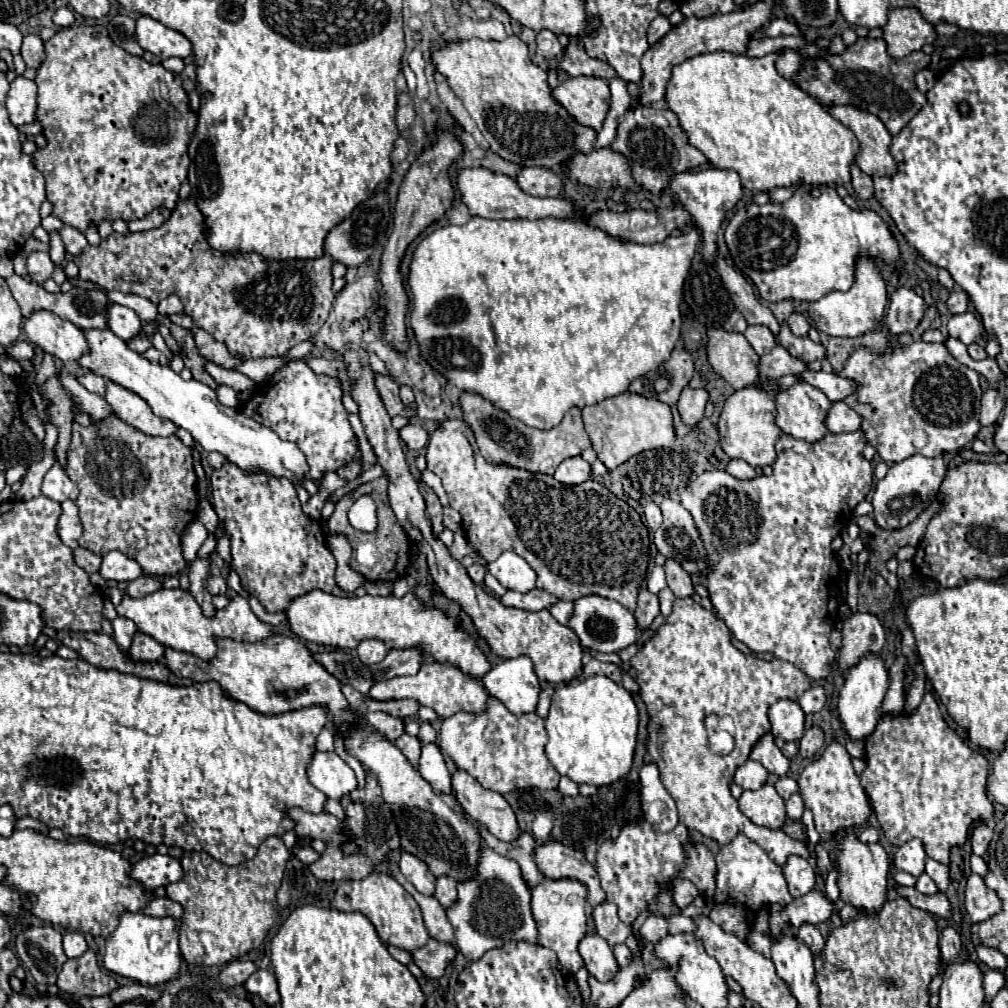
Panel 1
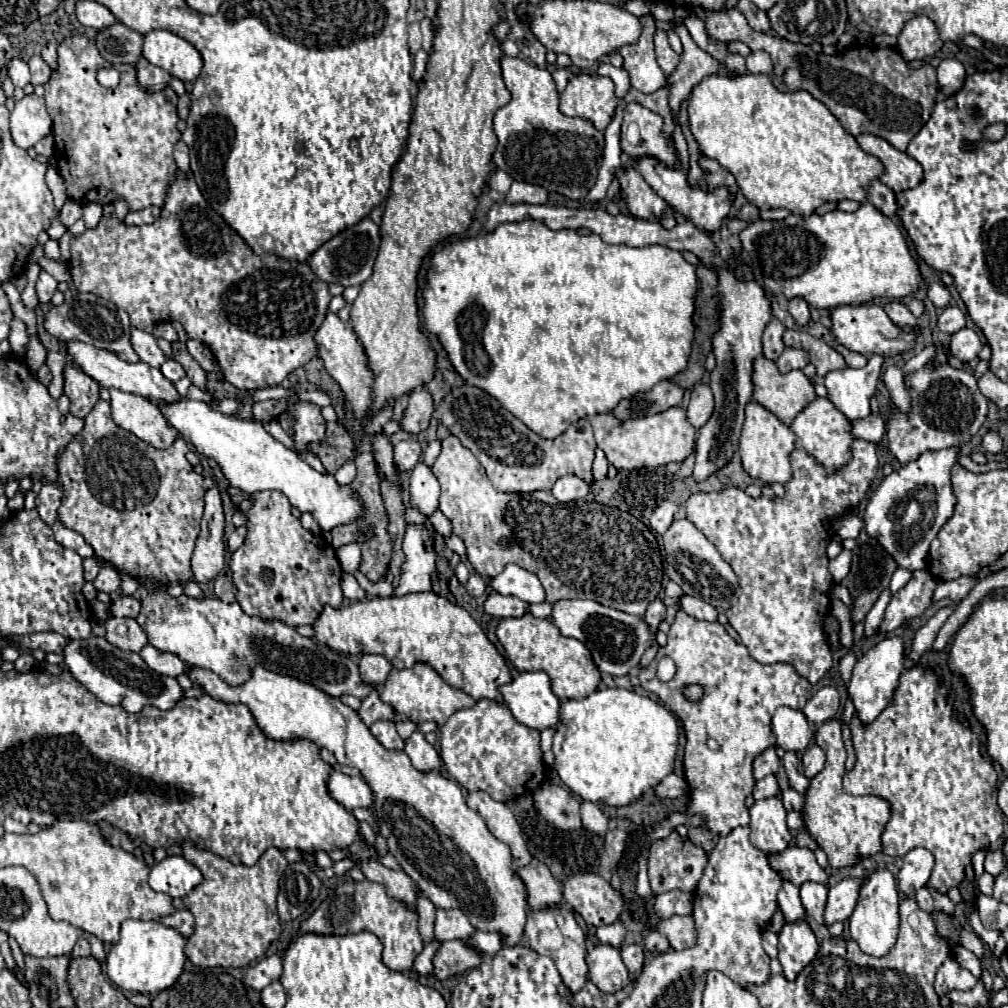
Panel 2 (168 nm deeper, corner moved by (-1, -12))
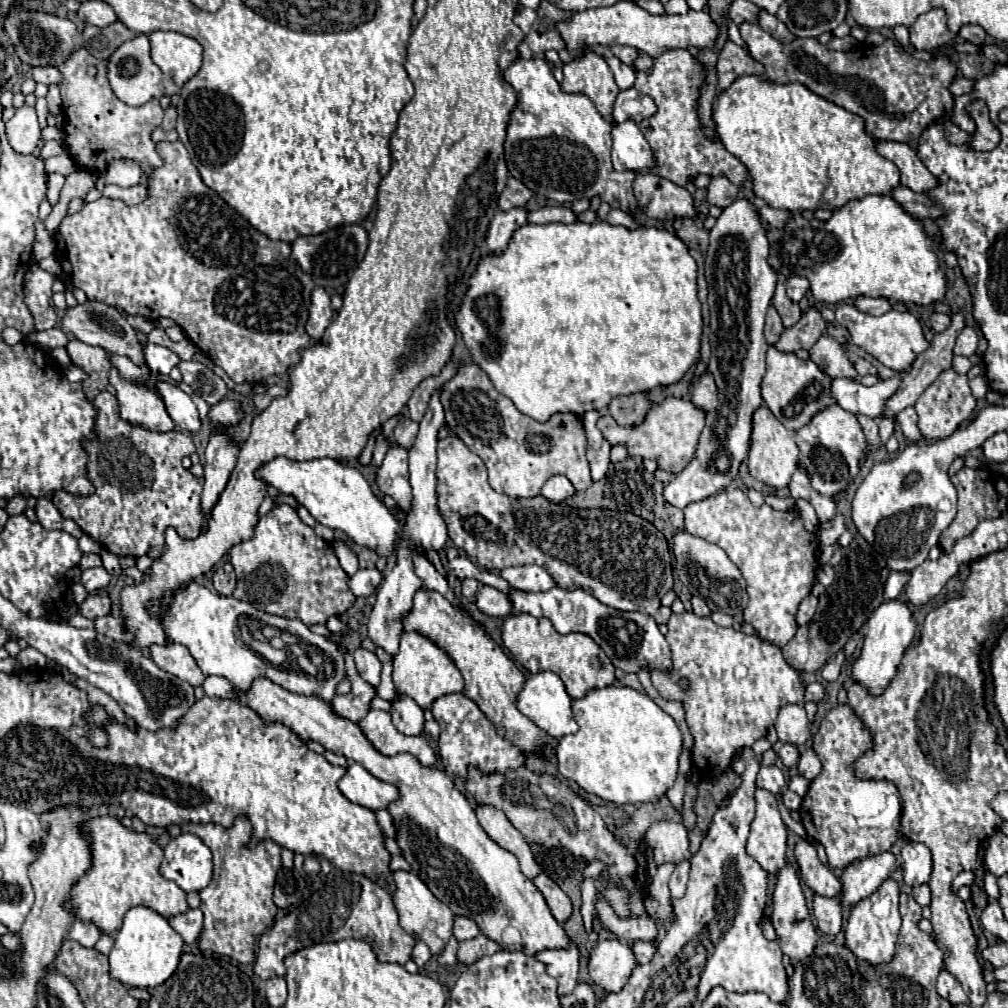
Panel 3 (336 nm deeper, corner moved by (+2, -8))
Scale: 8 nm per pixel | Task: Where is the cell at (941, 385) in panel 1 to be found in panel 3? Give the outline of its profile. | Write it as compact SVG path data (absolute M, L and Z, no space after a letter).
M952 368L944 370L918 398L918 428L924 440L942 440L954 434L954 430L972 416L976 410L976 398L968 386L968 376L954 372Z

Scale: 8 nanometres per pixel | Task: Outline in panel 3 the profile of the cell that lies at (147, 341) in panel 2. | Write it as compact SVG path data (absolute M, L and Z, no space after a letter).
M142 340L142 350L144 350L144 360L146 360L146 364L152 368L152 370L156 370L156 372L160 372L160 374L170 374L170 370L180 362L180 358L174 354L174 352L170 352L168 348L164 348L164 346L158 346L158 344L152 344L152 342L148 342L148 340Z

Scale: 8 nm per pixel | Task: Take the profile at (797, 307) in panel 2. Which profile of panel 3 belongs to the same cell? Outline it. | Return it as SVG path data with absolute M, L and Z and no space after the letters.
M792 276L786 280L786 294L792 302L800 302L804 298L804 294L808 292L808 280L800 278L800 276Z

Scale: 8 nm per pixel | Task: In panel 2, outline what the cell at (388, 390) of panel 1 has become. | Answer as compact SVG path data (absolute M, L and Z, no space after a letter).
M419 388L413 392L409 408L401 420L401 428L409 434L419 434L429 426L433 414L433 398L427 388Z

